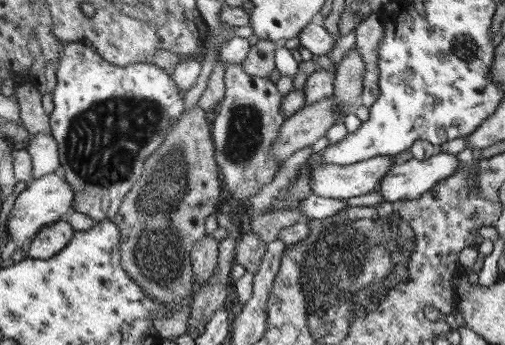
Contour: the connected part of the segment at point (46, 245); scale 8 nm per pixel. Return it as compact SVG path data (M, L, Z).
M67 220L41 228L41 232L37 232L33 238L33 244L29 244L29 258L47 260L51 256L57 256L69 244L69 240L73 240L73 232L75 230Z

